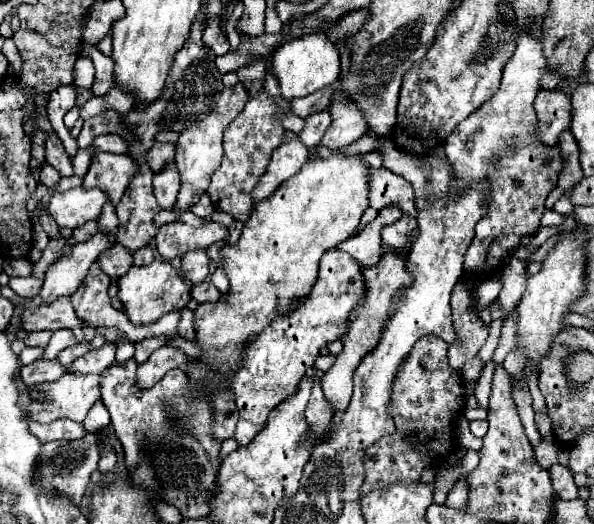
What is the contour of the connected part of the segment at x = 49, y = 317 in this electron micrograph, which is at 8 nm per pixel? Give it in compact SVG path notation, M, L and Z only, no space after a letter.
M60 297L48 305L40 305L36 309L24 309L20 313L20 327L24 331L72 329L78 333L80 319L76 317L68 297Z

